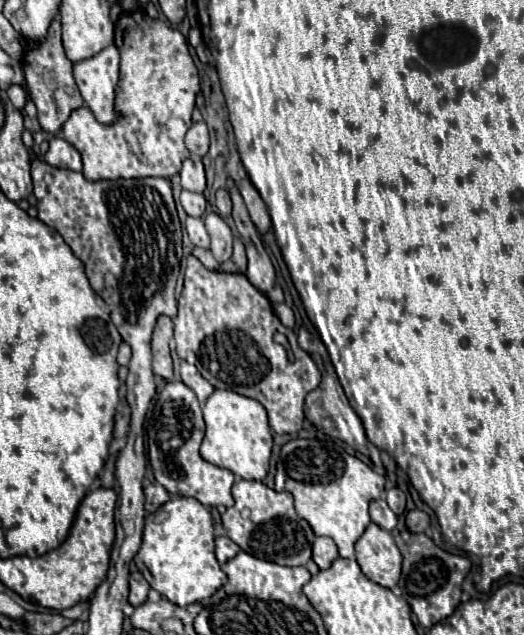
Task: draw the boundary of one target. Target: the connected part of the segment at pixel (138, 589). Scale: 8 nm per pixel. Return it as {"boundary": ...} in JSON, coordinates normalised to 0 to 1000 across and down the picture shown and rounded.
{"boundary":[[[250,902],[250,909],[246,909],[246,950],[254,956],[277,950],[281,934],[284,934],[284,918],[277,915],[277,909],[269,902]]]}

